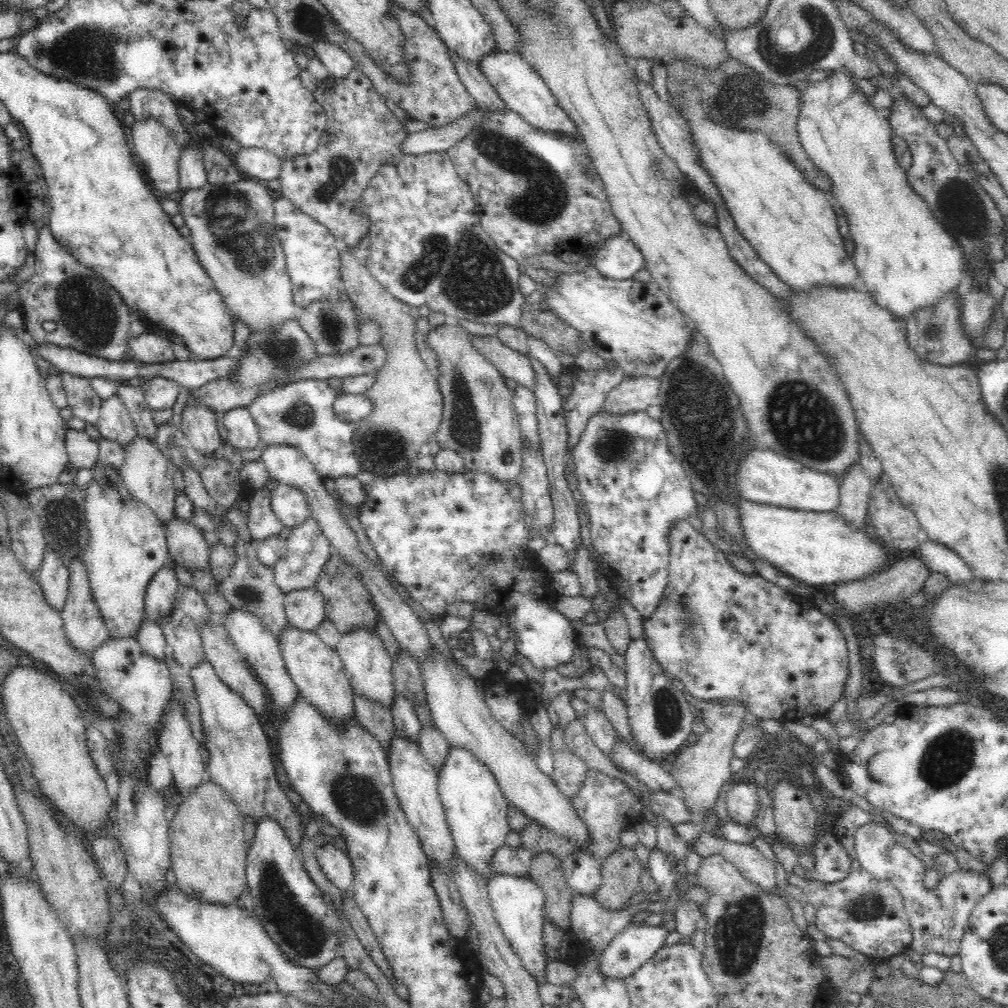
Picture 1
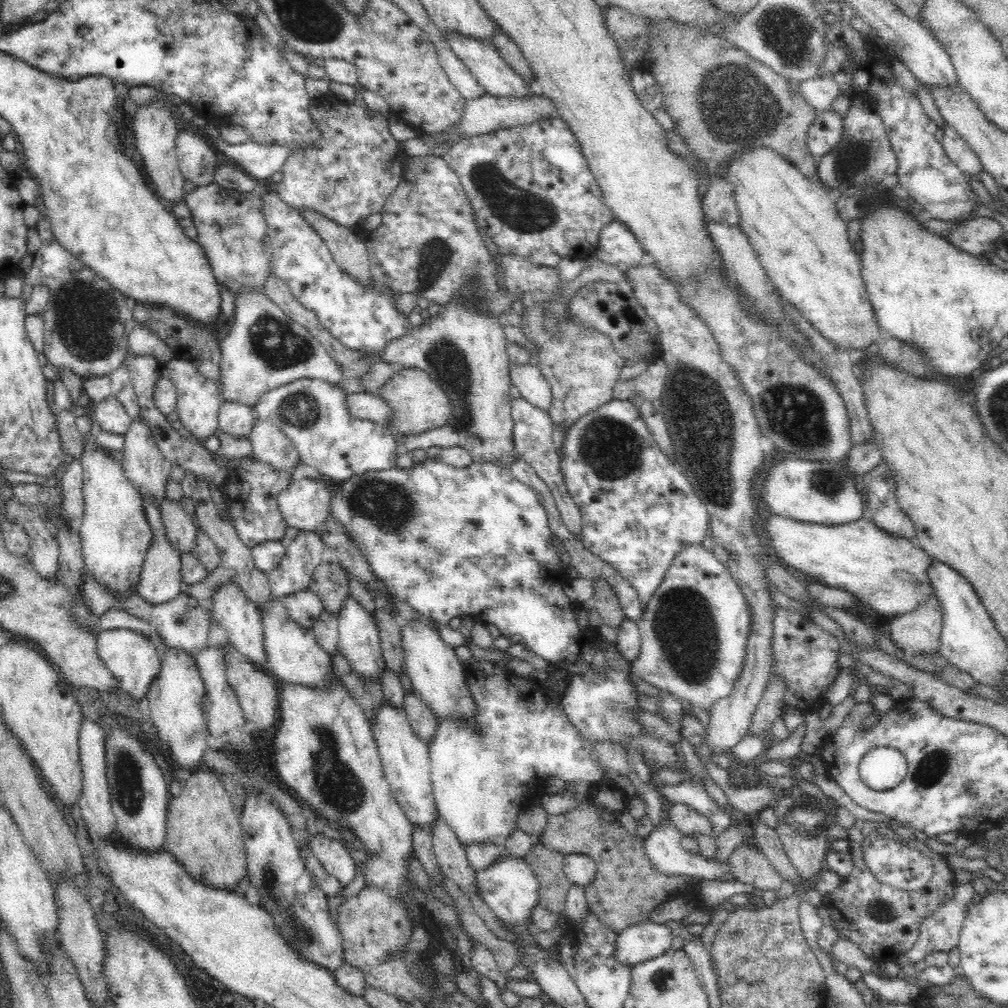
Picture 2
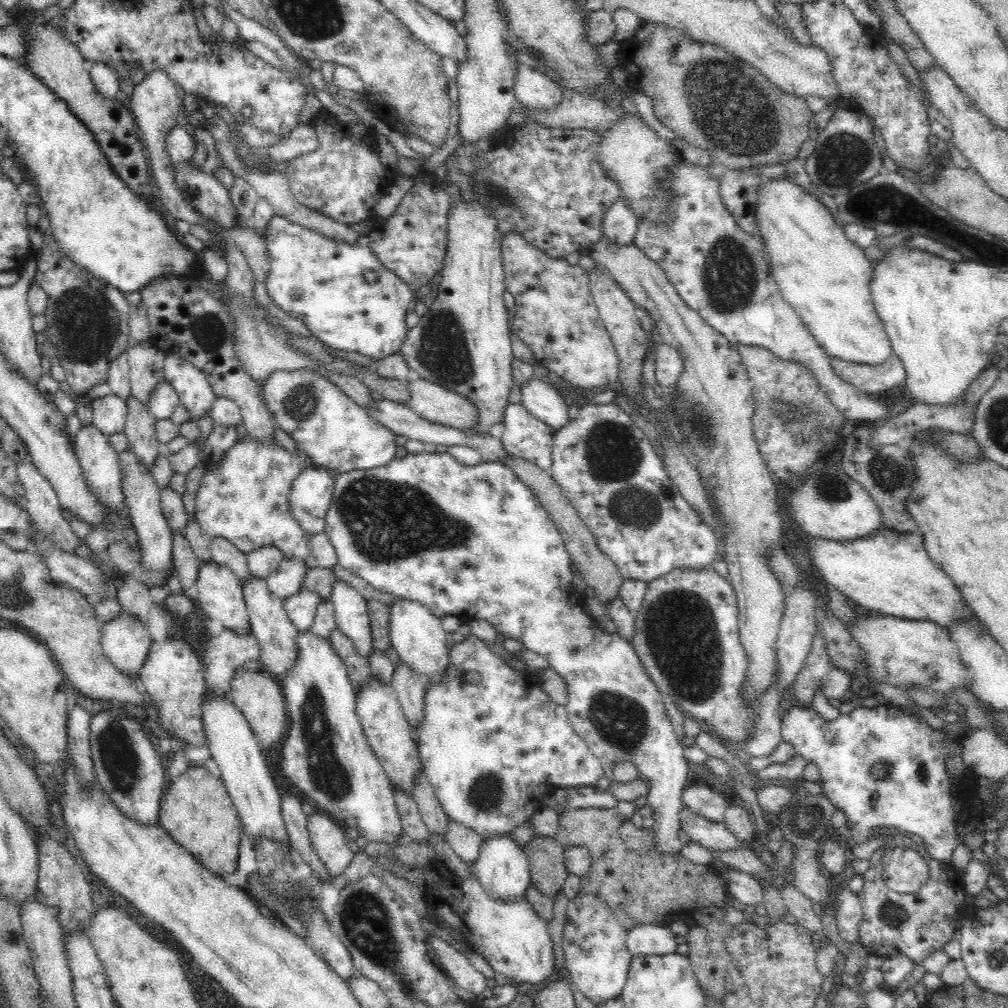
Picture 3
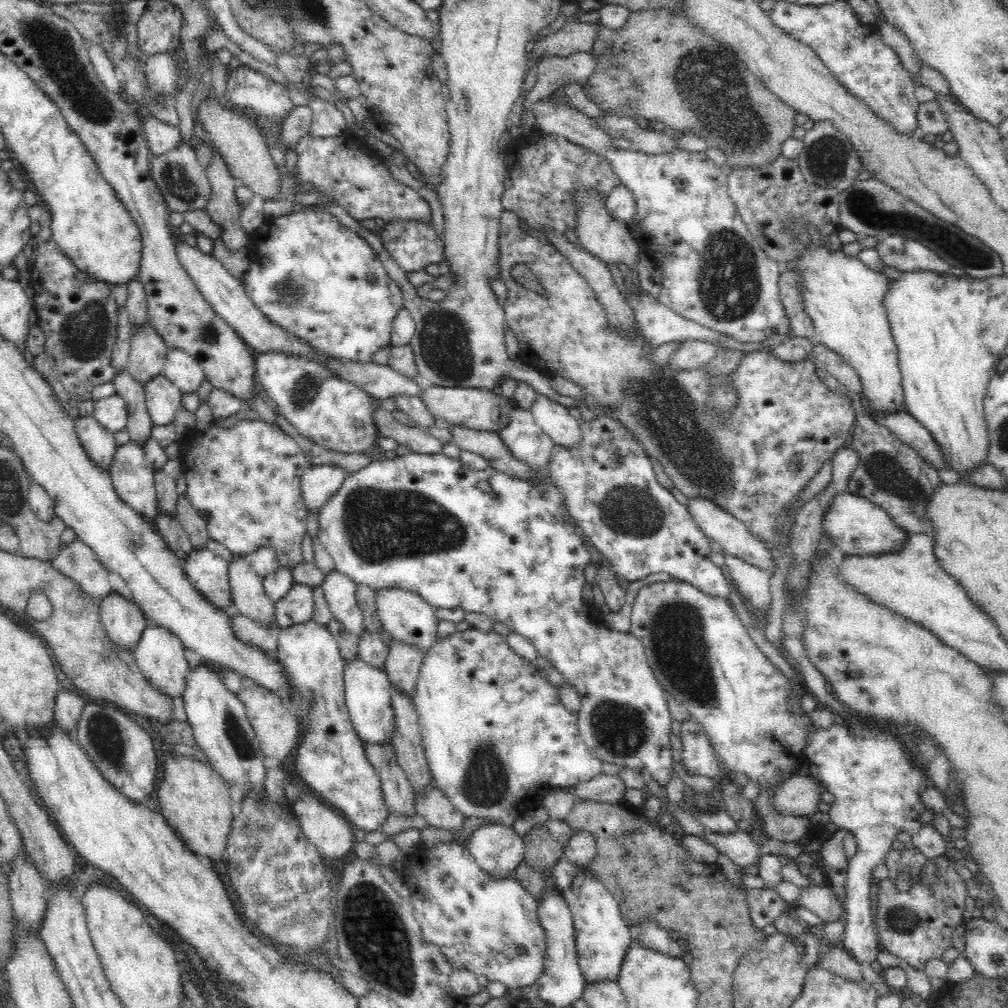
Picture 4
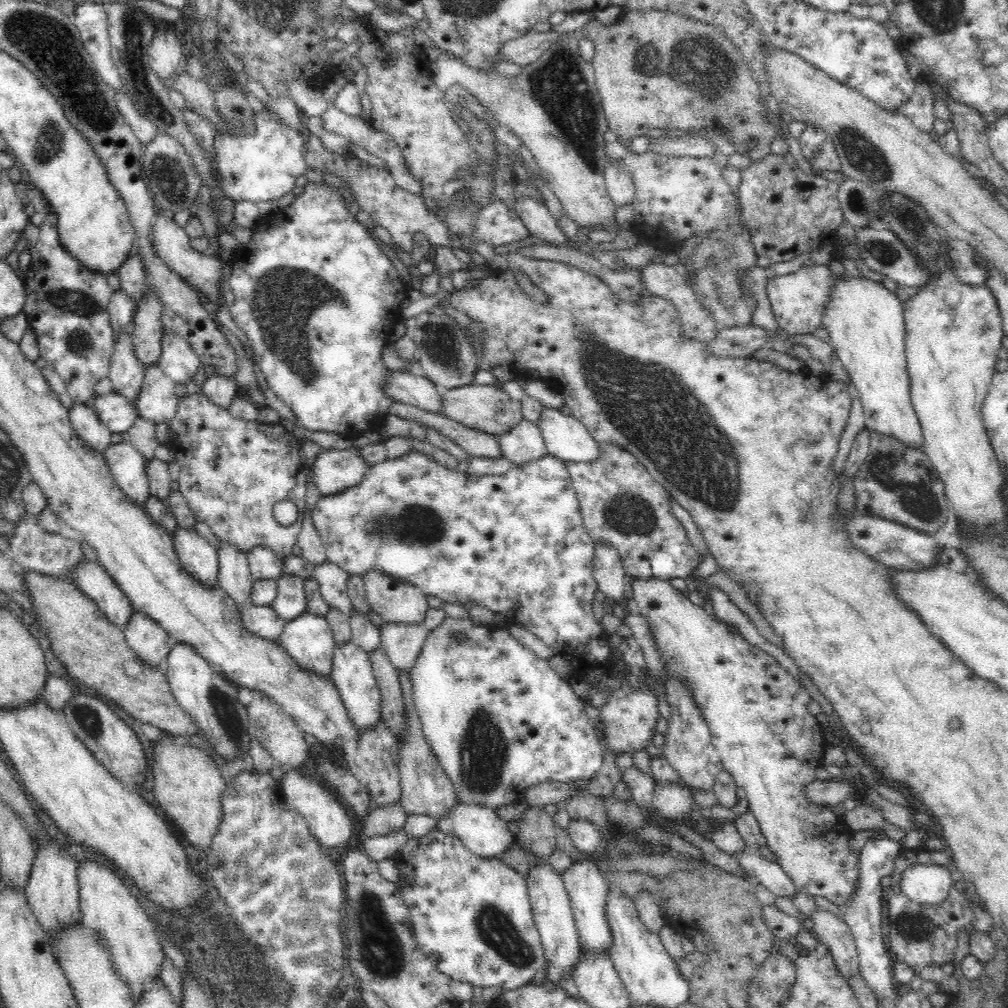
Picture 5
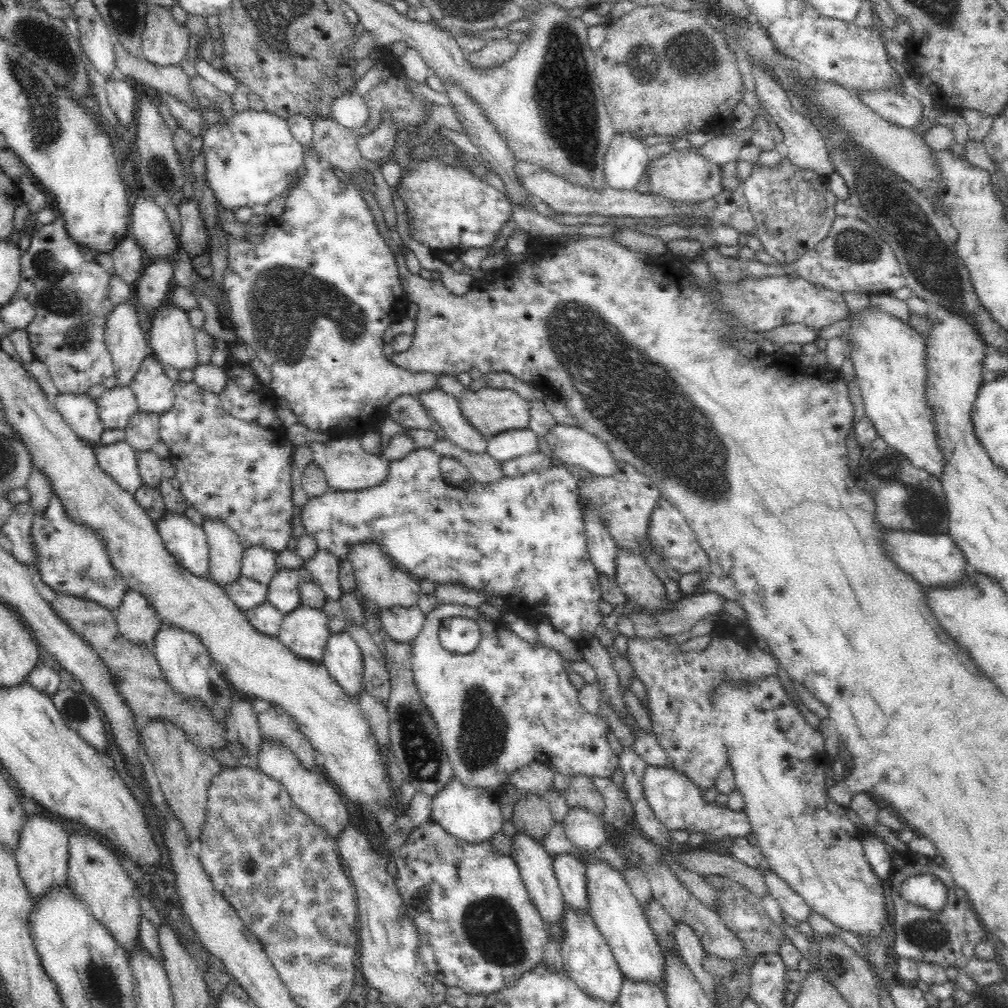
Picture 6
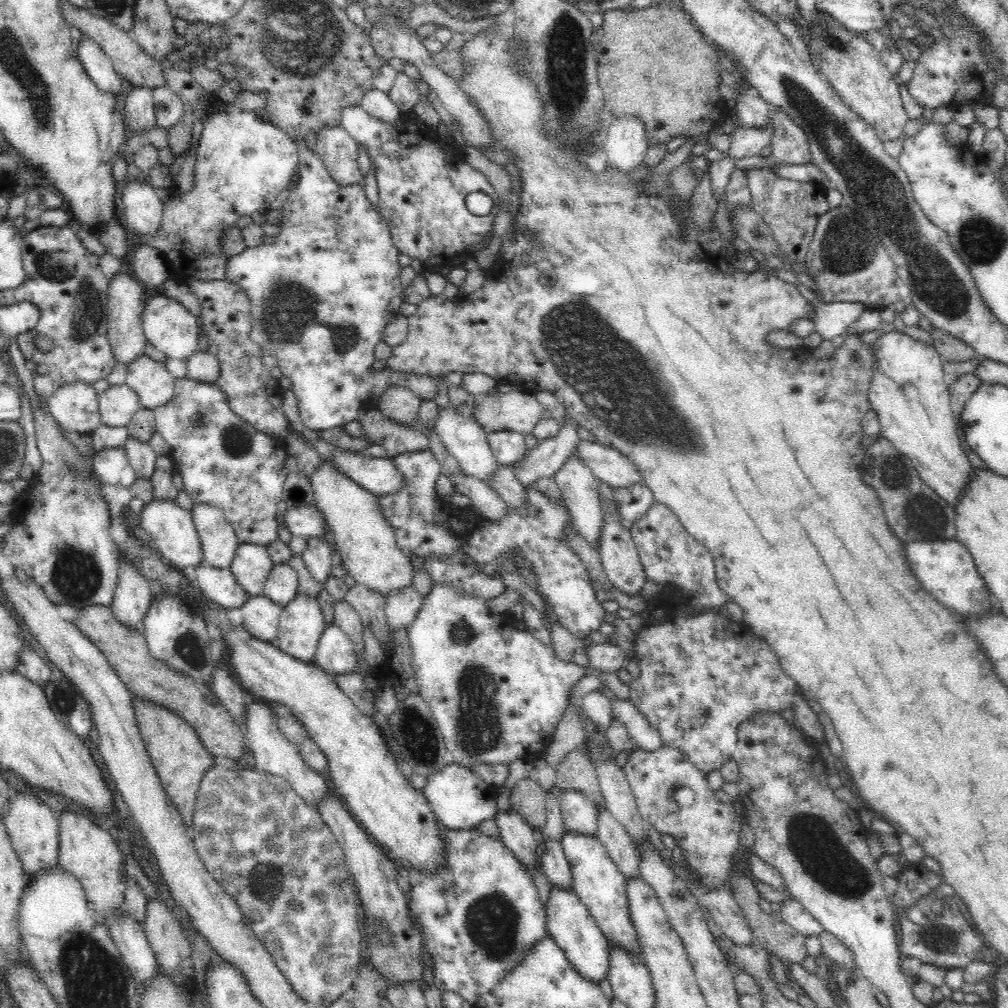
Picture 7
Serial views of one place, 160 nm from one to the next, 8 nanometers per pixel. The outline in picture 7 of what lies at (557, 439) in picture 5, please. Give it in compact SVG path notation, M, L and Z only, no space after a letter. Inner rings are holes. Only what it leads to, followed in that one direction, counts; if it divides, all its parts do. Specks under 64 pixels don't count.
M580 440L573 450L590 468L592 475L612 488L644 485L644 478L636 466L620 451L598 442Z

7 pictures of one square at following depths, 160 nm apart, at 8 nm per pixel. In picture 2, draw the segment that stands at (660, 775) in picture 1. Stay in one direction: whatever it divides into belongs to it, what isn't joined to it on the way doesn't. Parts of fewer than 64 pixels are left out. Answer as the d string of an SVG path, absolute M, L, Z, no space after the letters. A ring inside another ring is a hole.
M698 779L682 780L676 784L664 785L661 793L670 802L685 804L697 810L702 816L709 818L716 835L730 826L728 810L724 808L722 810L722 806L712 800Z

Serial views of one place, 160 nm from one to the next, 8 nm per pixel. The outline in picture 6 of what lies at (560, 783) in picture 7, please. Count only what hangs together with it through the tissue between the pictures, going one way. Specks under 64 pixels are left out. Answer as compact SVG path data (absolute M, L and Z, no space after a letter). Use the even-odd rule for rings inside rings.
M566 774L565 799L569 808L583 806L601 816L605 809L602 793L593 785L592 777L583 774Z

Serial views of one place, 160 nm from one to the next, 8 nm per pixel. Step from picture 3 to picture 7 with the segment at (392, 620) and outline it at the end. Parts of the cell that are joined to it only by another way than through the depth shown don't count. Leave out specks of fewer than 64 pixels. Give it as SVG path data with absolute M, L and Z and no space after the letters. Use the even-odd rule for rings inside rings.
M326 460L308 479L314 491L316 509L328 527L329 541L342 557L347 579L388 595L412 585L414 567L396 545L396 533L379 507L378 497L340 473L334 460Z

